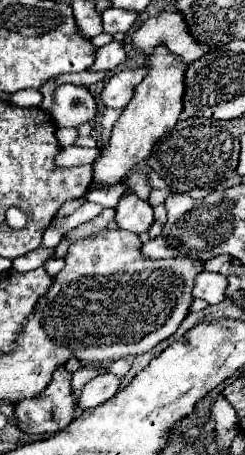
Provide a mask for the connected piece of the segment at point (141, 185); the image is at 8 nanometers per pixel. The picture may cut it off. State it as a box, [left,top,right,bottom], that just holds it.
[124,170,152,200]

